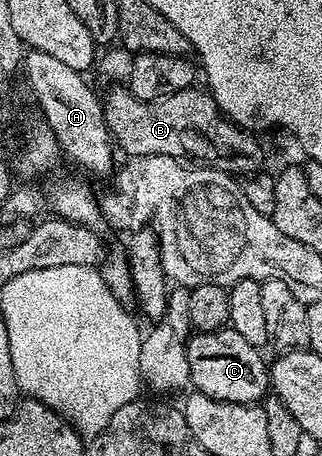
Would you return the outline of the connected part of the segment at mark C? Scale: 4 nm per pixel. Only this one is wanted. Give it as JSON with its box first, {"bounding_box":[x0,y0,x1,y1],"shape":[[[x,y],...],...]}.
{"bounding_box":[186,327,269,404],"shape":[[[225,327],[215,332],[195,332],[186,341],[190,387],[194,391],[205,394],[211,400],[220,400],[230,404],[259,404],[269,392],[269,364],[263,361],[263,352],[260,349],[249,346],[237,330]]]}

